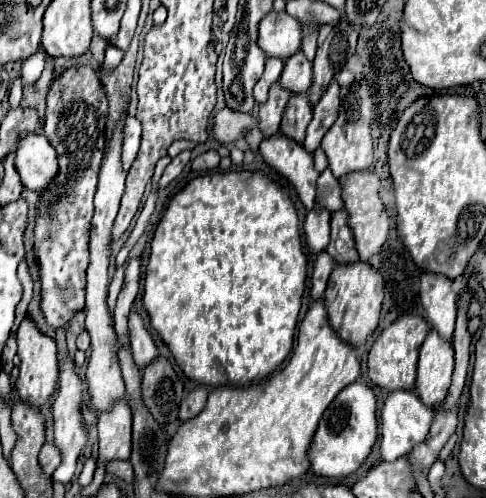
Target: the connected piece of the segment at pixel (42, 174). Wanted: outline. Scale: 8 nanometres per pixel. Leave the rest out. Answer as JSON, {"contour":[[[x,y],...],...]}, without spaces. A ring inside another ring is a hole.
{"contour":[[[21,134],[15,152],[15,168],[25,188],[43,192],[57,176],[55,148],[47,142],[43,134]]]}

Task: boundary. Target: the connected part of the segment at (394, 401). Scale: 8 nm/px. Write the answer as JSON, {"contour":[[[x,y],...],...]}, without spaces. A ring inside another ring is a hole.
{"contour":[[[393,390],[383,402],[381,408],[381,442],[379,442],[379,452],[383,460],[397,460],[405,454],[411,452],[413,446],[421,444],[431,428],[435,416],[435,408],[425,406],[415,390]]]}

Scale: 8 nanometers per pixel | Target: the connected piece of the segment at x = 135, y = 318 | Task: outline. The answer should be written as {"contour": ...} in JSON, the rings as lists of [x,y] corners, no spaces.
{"contour":[[[135,310],[129,316],[129,342],[131,342],[133,362],[139,370],[147,368],[157,358],[157,348],[153,344],[153,338],[143,326],[143,320]]]}

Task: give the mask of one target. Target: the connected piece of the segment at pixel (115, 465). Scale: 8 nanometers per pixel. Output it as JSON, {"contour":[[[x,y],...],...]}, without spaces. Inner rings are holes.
{"contour":[[[113,460],[113,462],[107,462],[107,468],[105,472],[125,480],[125,482],[133,482],[133,466],[129,460]]]}

